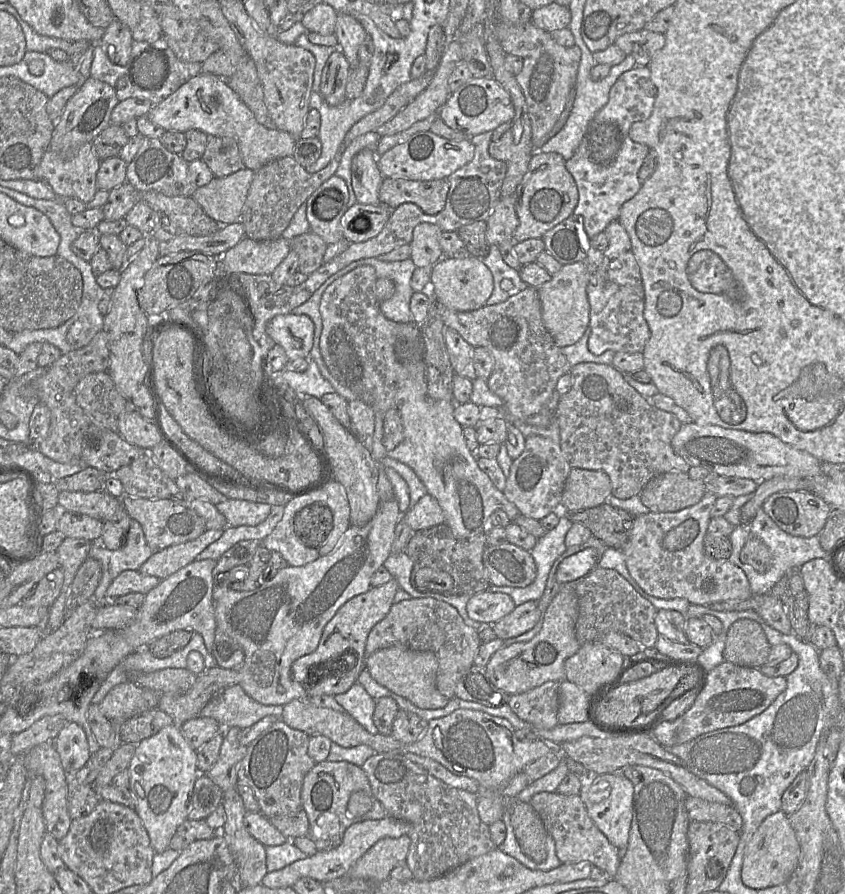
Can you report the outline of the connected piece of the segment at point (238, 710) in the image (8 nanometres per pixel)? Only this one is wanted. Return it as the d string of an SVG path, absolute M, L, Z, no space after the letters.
M236 684L216 694L201 710L200 716L216 719L222 728L237 726L244 729L265 716L280 719L282 712L283 706L258 703Z

